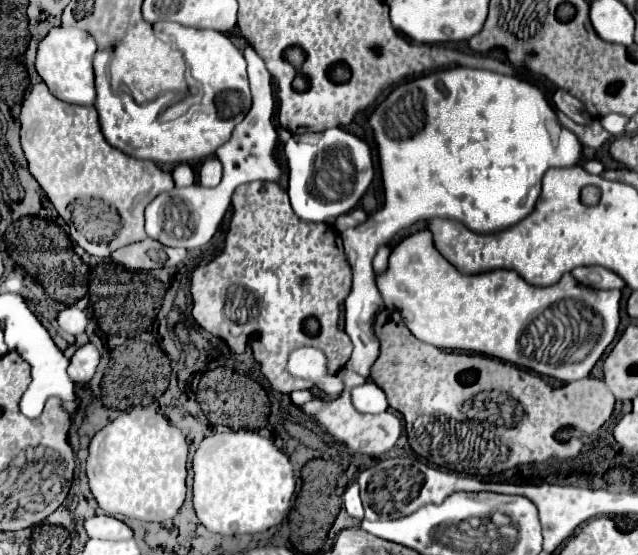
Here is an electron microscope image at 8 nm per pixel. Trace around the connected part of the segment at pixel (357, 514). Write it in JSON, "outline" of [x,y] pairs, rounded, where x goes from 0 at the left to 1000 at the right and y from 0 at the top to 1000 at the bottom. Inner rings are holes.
{"outline":[[[553,868],[544,876],[544,883],[538,886],[538,912],[547,923],[547,930],[553,933],[569,933],[569,912],[566,912],[566,897],[563,897],[563,872]]]}

